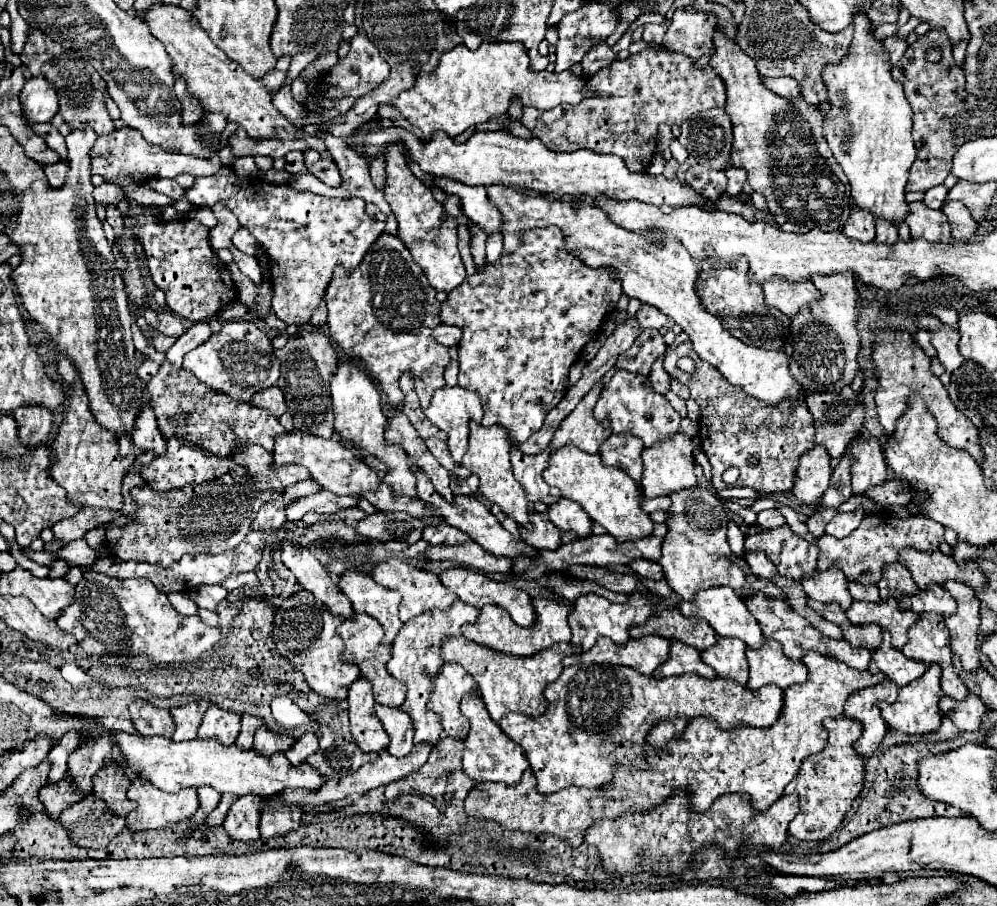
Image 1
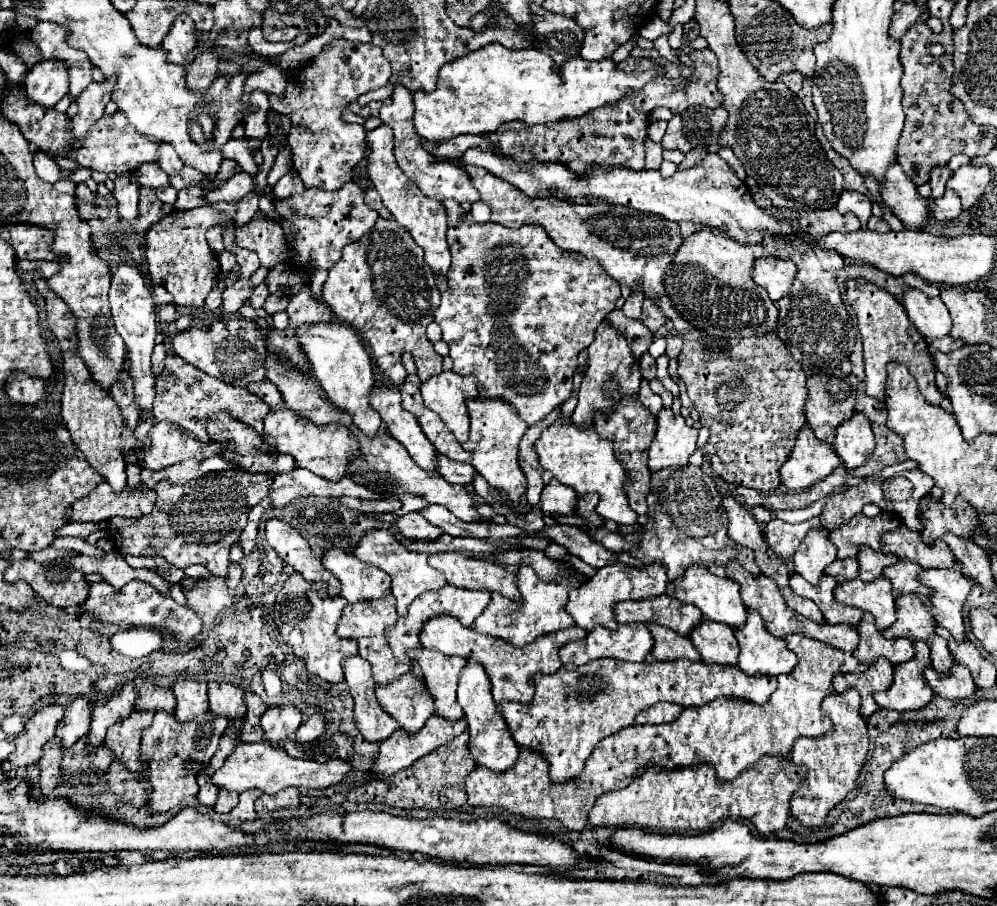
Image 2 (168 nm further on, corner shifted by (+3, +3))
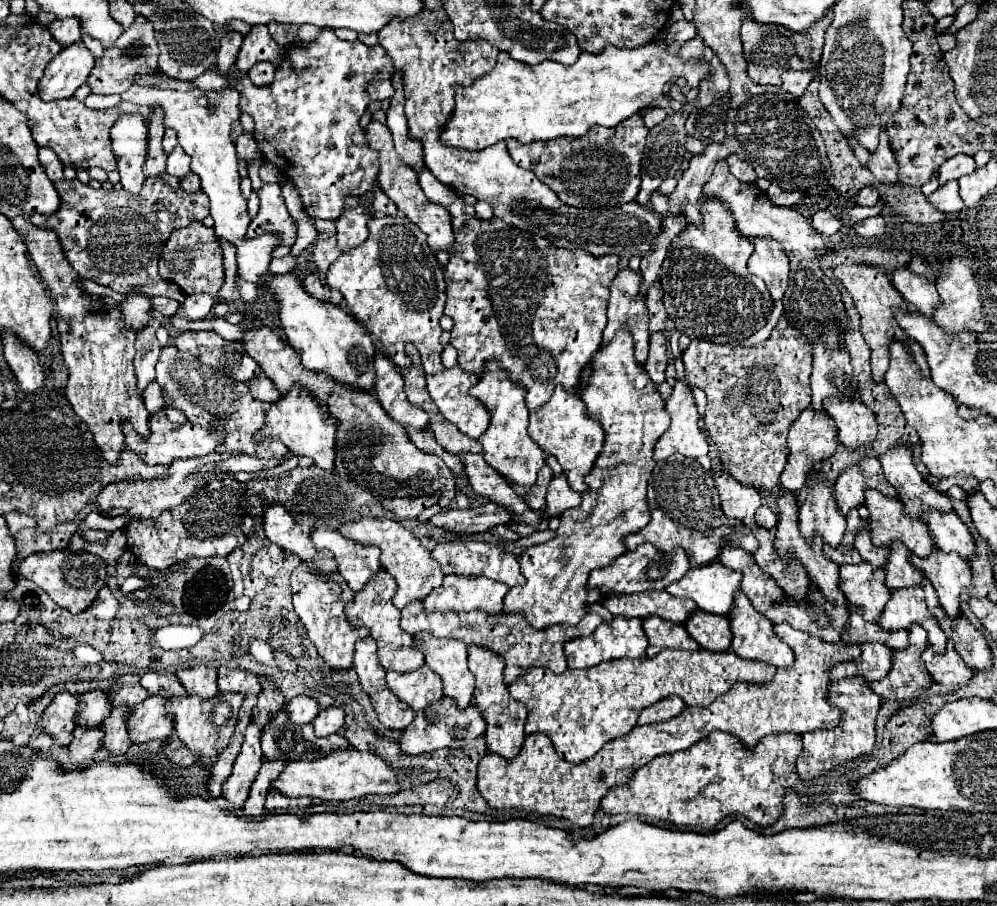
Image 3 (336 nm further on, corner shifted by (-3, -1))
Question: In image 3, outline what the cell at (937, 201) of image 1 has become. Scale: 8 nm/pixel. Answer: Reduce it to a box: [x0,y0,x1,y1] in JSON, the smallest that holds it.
[938,156,976,186]

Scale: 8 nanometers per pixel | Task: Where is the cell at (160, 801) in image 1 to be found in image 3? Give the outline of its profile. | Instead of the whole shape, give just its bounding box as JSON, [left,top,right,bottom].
[166,692,244,770]

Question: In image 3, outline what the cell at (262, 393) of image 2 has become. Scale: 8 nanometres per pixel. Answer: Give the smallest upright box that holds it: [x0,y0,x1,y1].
[248,374,280,404]

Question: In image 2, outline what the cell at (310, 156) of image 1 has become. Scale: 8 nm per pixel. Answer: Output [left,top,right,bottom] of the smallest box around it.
[270,40,390,190]

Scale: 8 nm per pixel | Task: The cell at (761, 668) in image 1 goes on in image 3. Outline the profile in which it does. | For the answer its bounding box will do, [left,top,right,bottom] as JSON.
[730,590,794,668]

